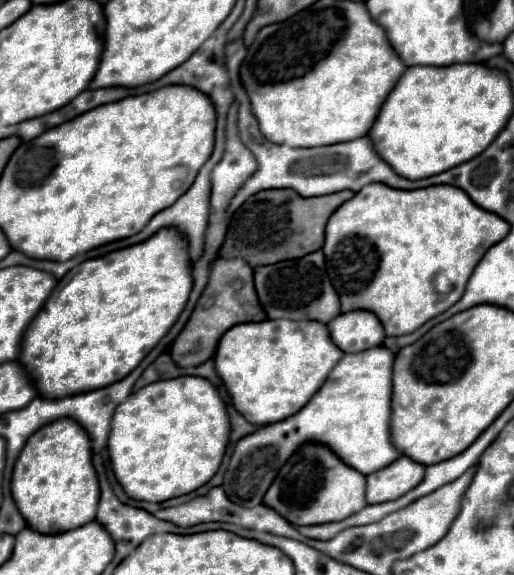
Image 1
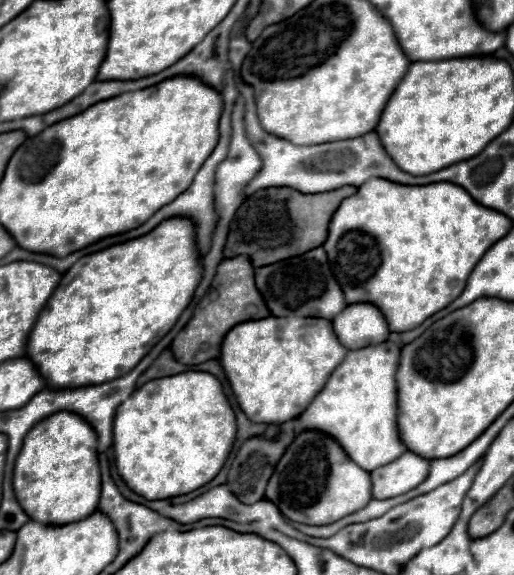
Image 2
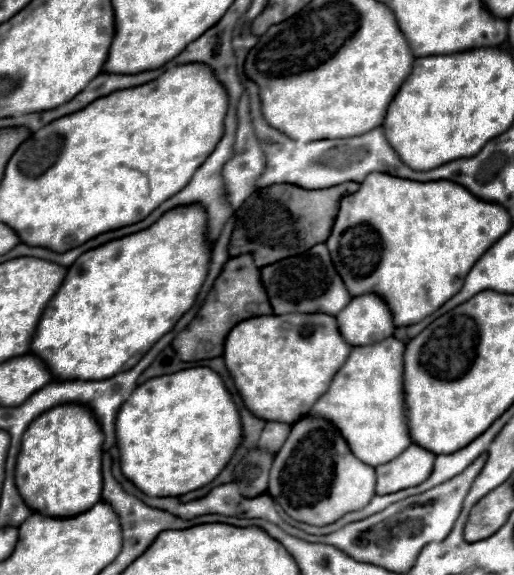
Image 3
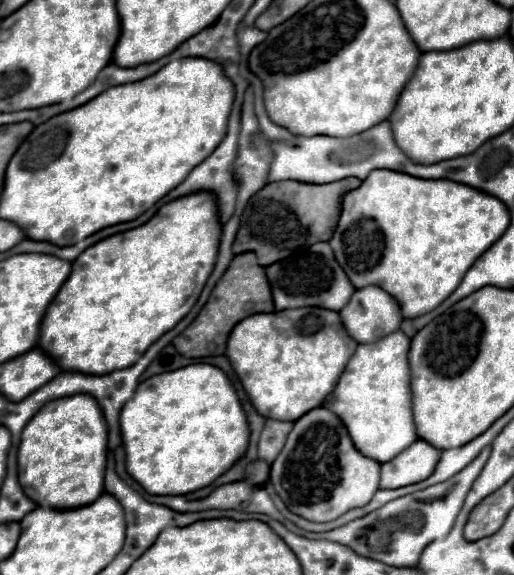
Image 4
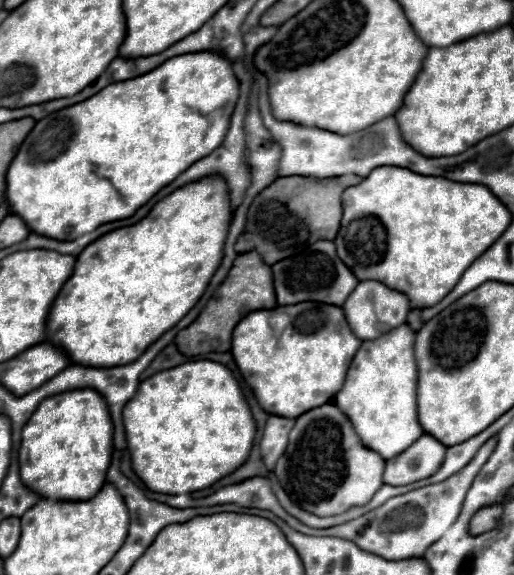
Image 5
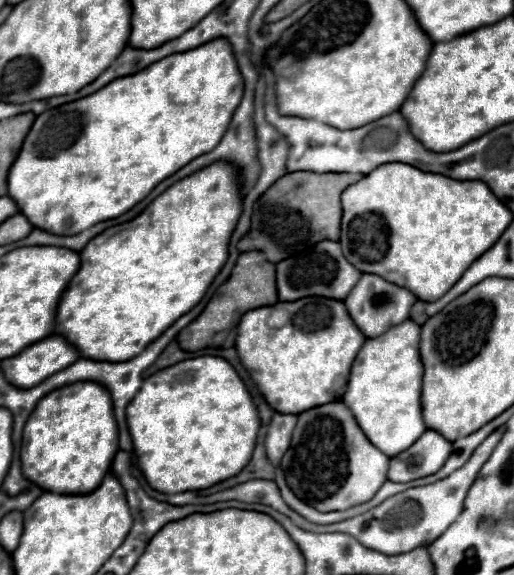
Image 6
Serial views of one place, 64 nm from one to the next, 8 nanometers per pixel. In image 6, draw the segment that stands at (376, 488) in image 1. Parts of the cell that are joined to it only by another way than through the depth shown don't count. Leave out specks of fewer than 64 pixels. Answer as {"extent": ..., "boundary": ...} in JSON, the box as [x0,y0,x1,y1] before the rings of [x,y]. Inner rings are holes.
{"extent":[388,430,450,482],"boundary":[[[426,430],[408,450],[390,458],[388,480],[410,482],[430,472],[436,472],[450,456],[450,442],[444,440],[440,434]]]}

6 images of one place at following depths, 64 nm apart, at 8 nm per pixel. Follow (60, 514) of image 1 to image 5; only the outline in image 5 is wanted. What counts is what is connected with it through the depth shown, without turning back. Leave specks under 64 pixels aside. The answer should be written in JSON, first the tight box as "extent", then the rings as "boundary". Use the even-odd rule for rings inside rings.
{"extent":[20,390,112,502],"boundary":[[[72,390],[46,398],[22,428],[20,480],[40,498],[82,502],[94,498],[106,480],[112,456],[112,420],[106,400],[94,390]]]}

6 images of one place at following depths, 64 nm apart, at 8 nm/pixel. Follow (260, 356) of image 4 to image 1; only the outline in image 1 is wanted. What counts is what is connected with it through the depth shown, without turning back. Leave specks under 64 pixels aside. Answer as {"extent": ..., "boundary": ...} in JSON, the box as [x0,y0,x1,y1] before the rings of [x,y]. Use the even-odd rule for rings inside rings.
{"extent":[214,320,344,426],"boundary":[[[262,320],[238,324],[224,332],[214,354],[214,366],[234,408],[250,424],[262,426],[298,412],[318,392],[342,356],[344,352],[332,344],[326,324]]]}

